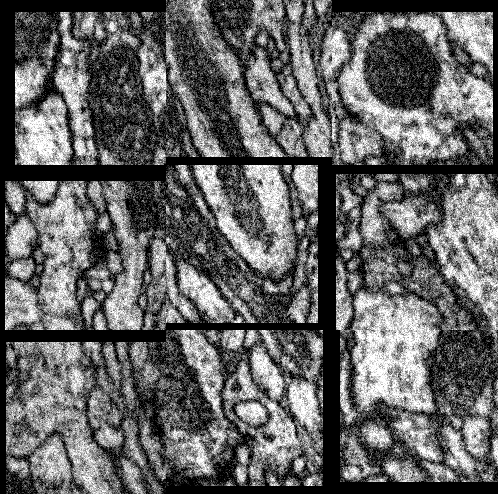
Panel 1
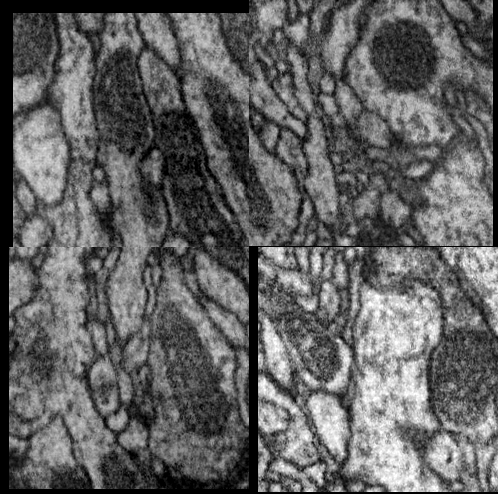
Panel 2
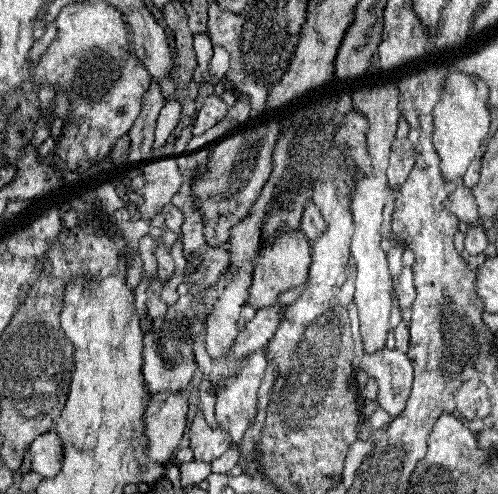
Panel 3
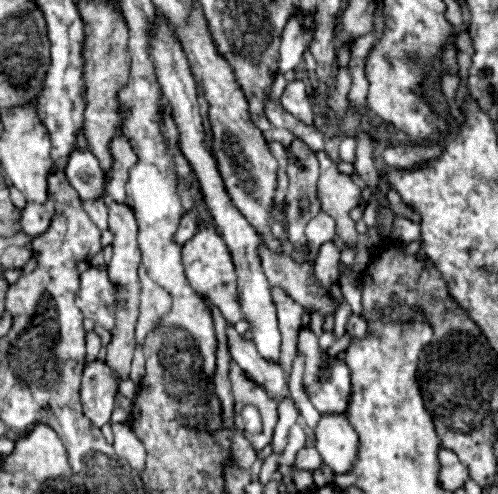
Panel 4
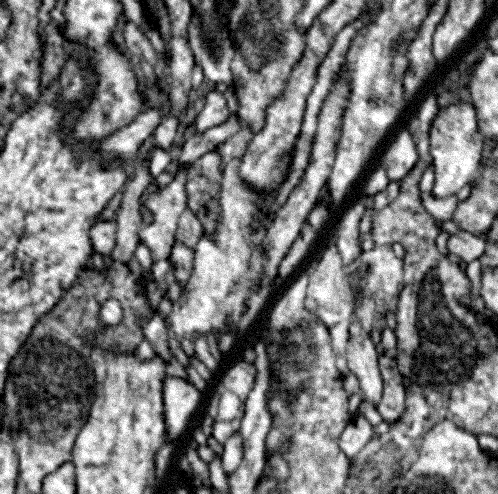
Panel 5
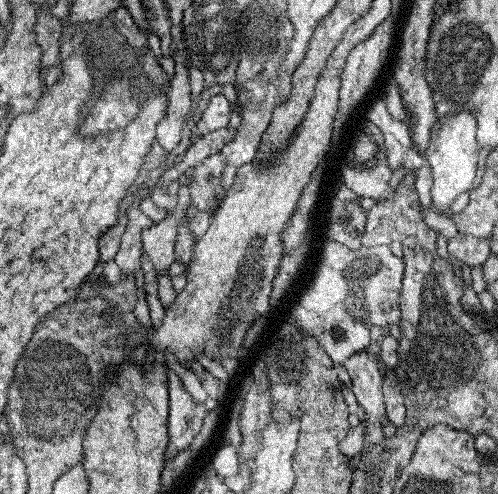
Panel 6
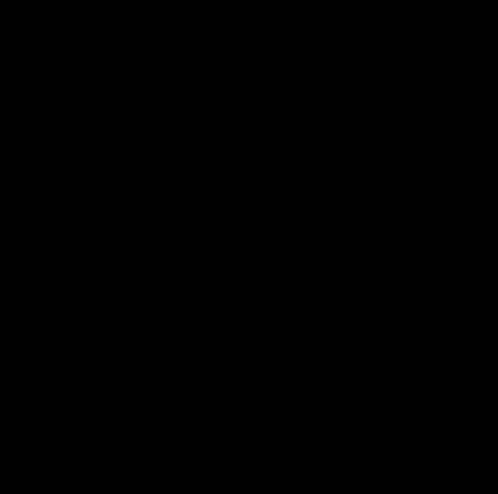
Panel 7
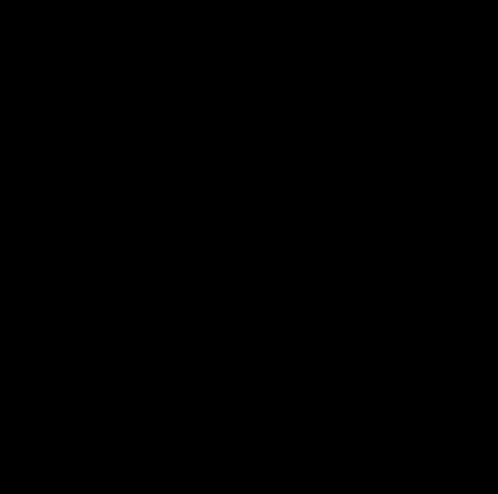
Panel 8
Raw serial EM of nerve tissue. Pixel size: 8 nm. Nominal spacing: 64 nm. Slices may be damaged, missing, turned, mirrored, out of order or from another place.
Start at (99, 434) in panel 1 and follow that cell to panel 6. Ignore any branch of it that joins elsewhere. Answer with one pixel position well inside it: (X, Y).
(353, 443)

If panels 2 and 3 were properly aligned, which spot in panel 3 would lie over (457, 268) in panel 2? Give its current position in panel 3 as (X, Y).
(39, 251)

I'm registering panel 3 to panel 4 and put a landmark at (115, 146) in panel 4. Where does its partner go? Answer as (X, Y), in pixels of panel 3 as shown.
(371, 122)

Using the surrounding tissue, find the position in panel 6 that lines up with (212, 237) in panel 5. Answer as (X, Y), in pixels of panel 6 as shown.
(218, 238)

